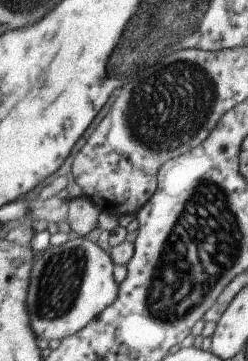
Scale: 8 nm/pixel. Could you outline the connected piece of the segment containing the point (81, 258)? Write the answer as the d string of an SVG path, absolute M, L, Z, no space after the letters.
M83 236L69 239L62 245L46 248L42 257L35 261L33 265L26 305L30 309L28 313L32 315L30 323L37 339L61 340L74 335L118 299L119 283L114 280L115 263L112 261L109 252L100 248L96 242L85 239Z

